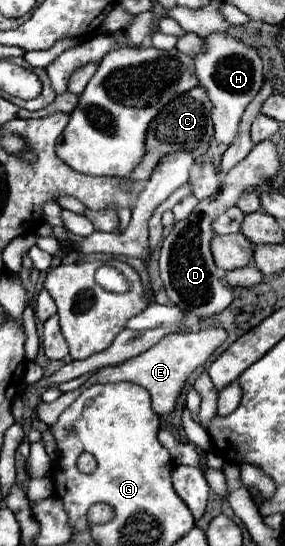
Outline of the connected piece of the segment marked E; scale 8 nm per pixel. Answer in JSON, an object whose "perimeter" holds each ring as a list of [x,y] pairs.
{"perimeter":[[[208,328],[208,330],[198,330],[198,332],[176,332],[176,334],[168,334],[164,336],[156,346],[152,346],[150,350],[142,352],[140,356],[134,356],[132,360],[126,360],[118,366],[108,366],[108,368],[100,368],[96,370],[80,388],[72,390],[72,392],[66,392],[62,394],[58,400],[54,400],[52,404],[46,404],[46,402],[40,402],[38,404],[38,416],[42,422],[46,422],[48,426],[52,426],[58,416],[86,390],[90,388],[92,384],[106,384],[106,382],[134,382],[134,384],[140,384],[144,386],[150,396],[152,396],[152,408],[156,414],[160,416],[168,416],[174,406],[176,406],[176,398],[186,382],[186,378],[198,368],[202,366],[210,354],[226,340],[226,330],[224,328]]]}

